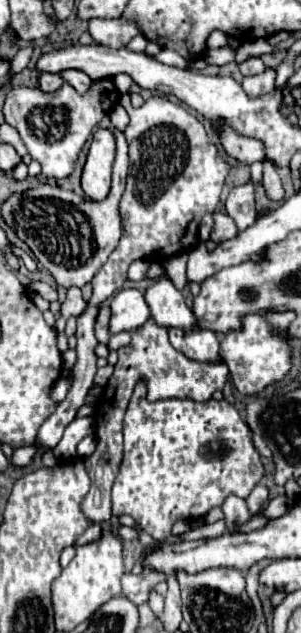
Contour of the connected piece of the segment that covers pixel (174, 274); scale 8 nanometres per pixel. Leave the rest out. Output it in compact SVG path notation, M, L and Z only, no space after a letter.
M175 254L167 262L167 274L169 274L171 282L177 286L177 290L183 290L183 286L187 284L185 264L187 264L187 254Z

